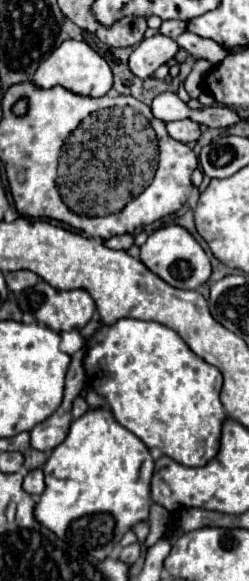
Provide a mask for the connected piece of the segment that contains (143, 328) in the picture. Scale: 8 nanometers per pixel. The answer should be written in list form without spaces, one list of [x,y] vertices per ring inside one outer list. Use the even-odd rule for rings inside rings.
[[[122,318],[112,326],[102,326],[92,338],[86,340],[86,348],[86,382],[106,398],[120,426],[138,436],[148,448],[162,450],[162,454],[178,464],[198,468],[216,458],[220,450],[222,424],[226,420],[226,412],[220,402],[224,378],[218,368],[198,358],[174,330],[158,322]]]

